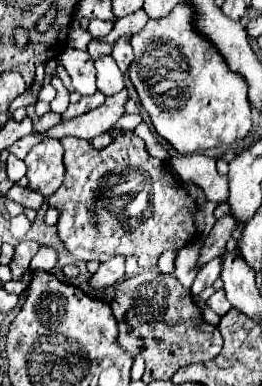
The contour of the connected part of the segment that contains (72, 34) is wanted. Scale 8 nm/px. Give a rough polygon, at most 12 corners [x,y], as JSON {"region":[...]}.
{"region":[[78,21],[70,23],[68,46],[86,50],[92,37]]}

